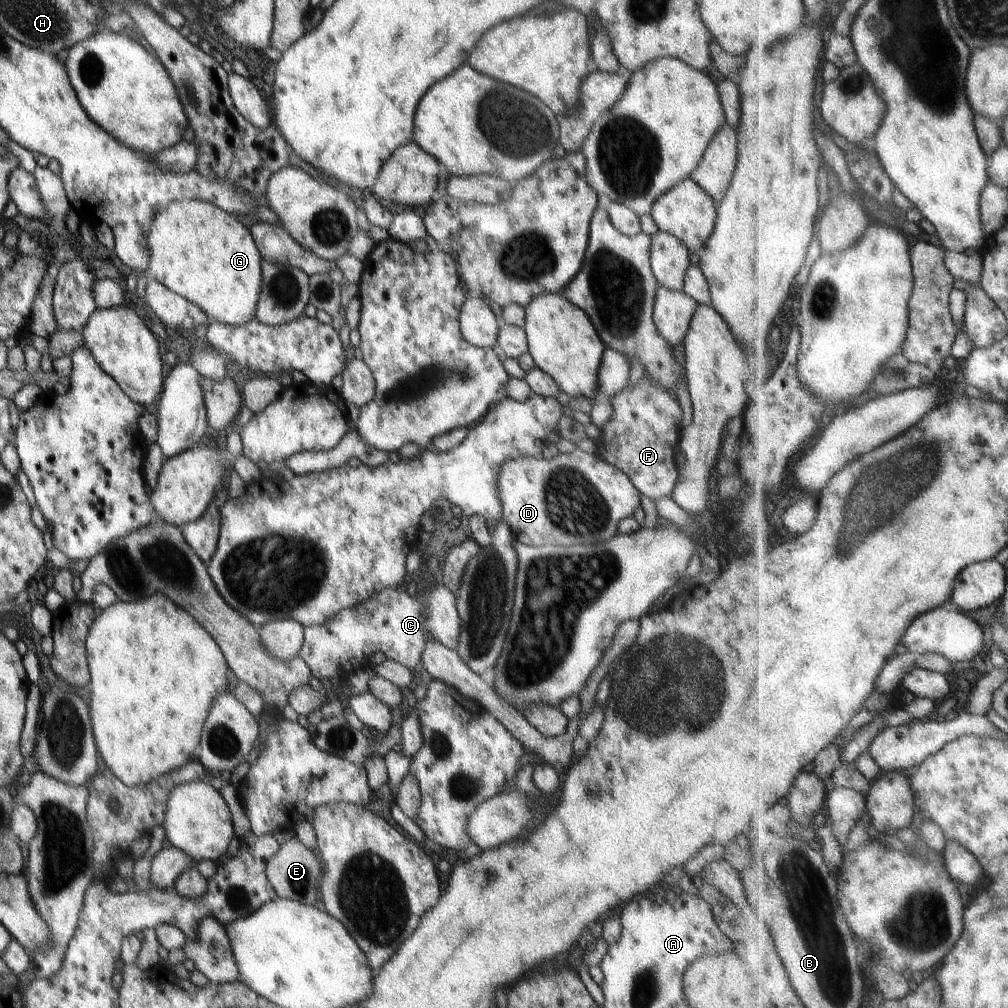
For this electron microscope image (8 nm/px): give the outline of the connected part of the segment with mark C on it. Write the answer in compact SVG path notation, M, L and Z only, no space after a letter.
M434 583L426 594L418 592L416 596L398 588L386 588L377 591L376 597L368 601L340 610L324 624L304 627L298 657L304 660L316 678L327 681L339 674L359 671L361 666L367 665L373 653L378 652L413 671L423 657L428 638L434 638L446 648L456 651L461 627L456 597L444 584Z

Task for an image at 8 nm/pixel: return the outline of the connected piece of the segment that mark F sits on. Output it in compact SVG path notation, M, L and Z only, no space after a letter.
M642 376L638 384L628 384L625 390L614 394L610 403L614 414L600 428L601 433L595 441L597 456L602 461L618 468L632 482L632 486L638 490L638 493L647 496L652 501L669 498L676 486L679 472L675 456L679 451L683 411L677 396L668 394L664 388L652 386L652 382L646 376Z

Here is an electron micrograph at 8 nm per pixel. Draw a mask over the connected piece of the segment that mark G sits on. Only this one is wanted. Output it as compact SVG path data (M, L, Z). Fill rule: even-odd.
M202 200L174 201L154 216L148 245L150 265L147 271L150 277L156 278L169 290L198 306L206 316L232 328L256 320L256 304L262 288L264 261L248 225L240 222L235 215Z

